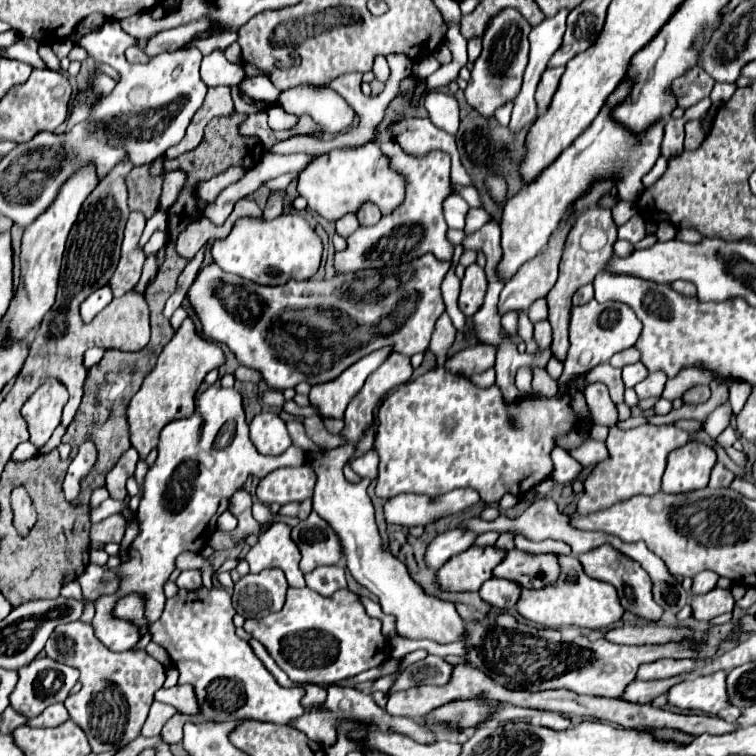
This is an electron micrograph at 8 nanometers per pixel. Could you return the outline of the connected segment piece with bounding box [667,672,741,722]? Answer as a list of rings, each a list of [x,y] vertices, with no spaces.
[[[713,672],[709,676],[683,680],[669,688],[667,704],[679,710],[697,710],[735,722],[741,710],[733,708],[725,696],[725,676],[725,672]]]

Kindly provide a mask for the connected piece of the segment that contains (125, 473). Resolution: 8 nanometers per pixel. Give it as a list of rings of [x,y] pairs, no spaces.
[[[131,447],[128,451],[126,451],[121,456],[121,458],[119,458],[119,462],[117,462],[117,464],[115,464],[115,466],[113,466],[113,468],[111,468],[111,470],[109,470],[109,474],[107,474],[107,482],[105,482],[105,484],[107,484],[107,490],[109,490],[109,494],[111,494],[111,498],[115,498],[115,500],[124,500],[125,497],[127,496],[126,482],[131,476],[134,475],[136,465],[139,460],[138,457],[126,457],[125,458],[123,456],[139,456],[139,455],[137,453],[137,450],[135,450],[133,447]]]

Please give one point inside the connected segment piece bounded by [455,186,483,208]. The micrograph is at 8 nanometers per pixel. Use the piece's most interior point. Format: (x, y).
(471, 195)

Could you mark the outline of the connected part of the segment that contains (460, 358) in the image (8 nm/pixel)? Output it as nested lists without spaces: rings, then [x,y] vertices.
[[[477,344],[477,346],[467,346],[461,352],[457,352],[453,358],[447,360],[445,368],[449,368],[449,372],[461,372],[463,376],[473,376],[479,372],[485,372],[487,368],[493,368],[493,360],[495,360],[495,352],[493,348],[485,348],[485,344]]]

